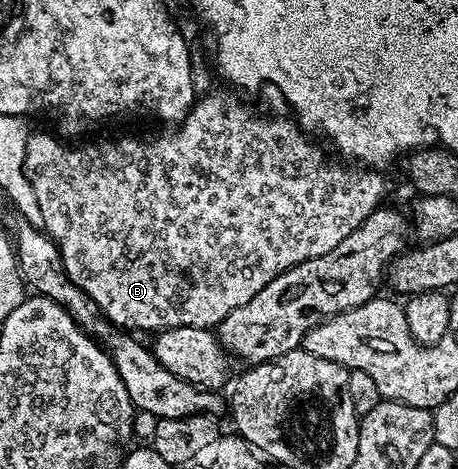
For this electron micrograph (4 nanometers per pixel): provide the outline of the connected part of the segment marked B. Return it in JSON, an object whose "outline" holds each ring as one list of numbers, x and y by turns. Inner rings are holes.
{"outline":[[215,90,212,94,207,94,198,99,195,105,191,107,190,112,185,116,183,122,178,123,174,127,172,134,159,134,156,138,119,138,116,142,91,142,88,146,75,146,70,150,63,141,60,140,54,133,51,134,35,134,32,133,27,139,27,147,25,148,24,172,27,174,28,180,33,186,34,195,41,208,41,216,44,217,42,229,51,235,51,239,59,246,59,256,63,264,63,270,67,273,67,279,77,288,81,288,86,294,98,304,99,309,103,311,103,315,117,327,120,327,128,332,140,332,139,330,151,330,150,332,158,332,166,330,169,326,192,326,193,328,215,328,218,327,221,320,225,320,225,316,229,316,229,312,233,312,233,308,237,308,241,304,249,304,249,300,253,300,253,296,257,296,257,292,261,292,261,288,265,288,265,284,269,284,269,280,273,280,277,276,281,276,281,272,285,272,289,268,293,268,297,264,301,264,305,260,313,260,317,256,325,256,325,252,333,252,333,248,337,248,337,244,341,244,341,240,345,240,345,236,349,236,349,232,353,232,361,223,366,220,373,211,380,209,384,205,383,193,386,192,387,186,383,183,383,178,378,169,375,168,352,168,350,165,339,162,326,162,323,159,323,150,319,146,314,146,312,139,308,137,302,126,294,117,291,118,262,118,259,114,247,114,247,106,243,102,238,102,231,94,226,94,223,90]]}

